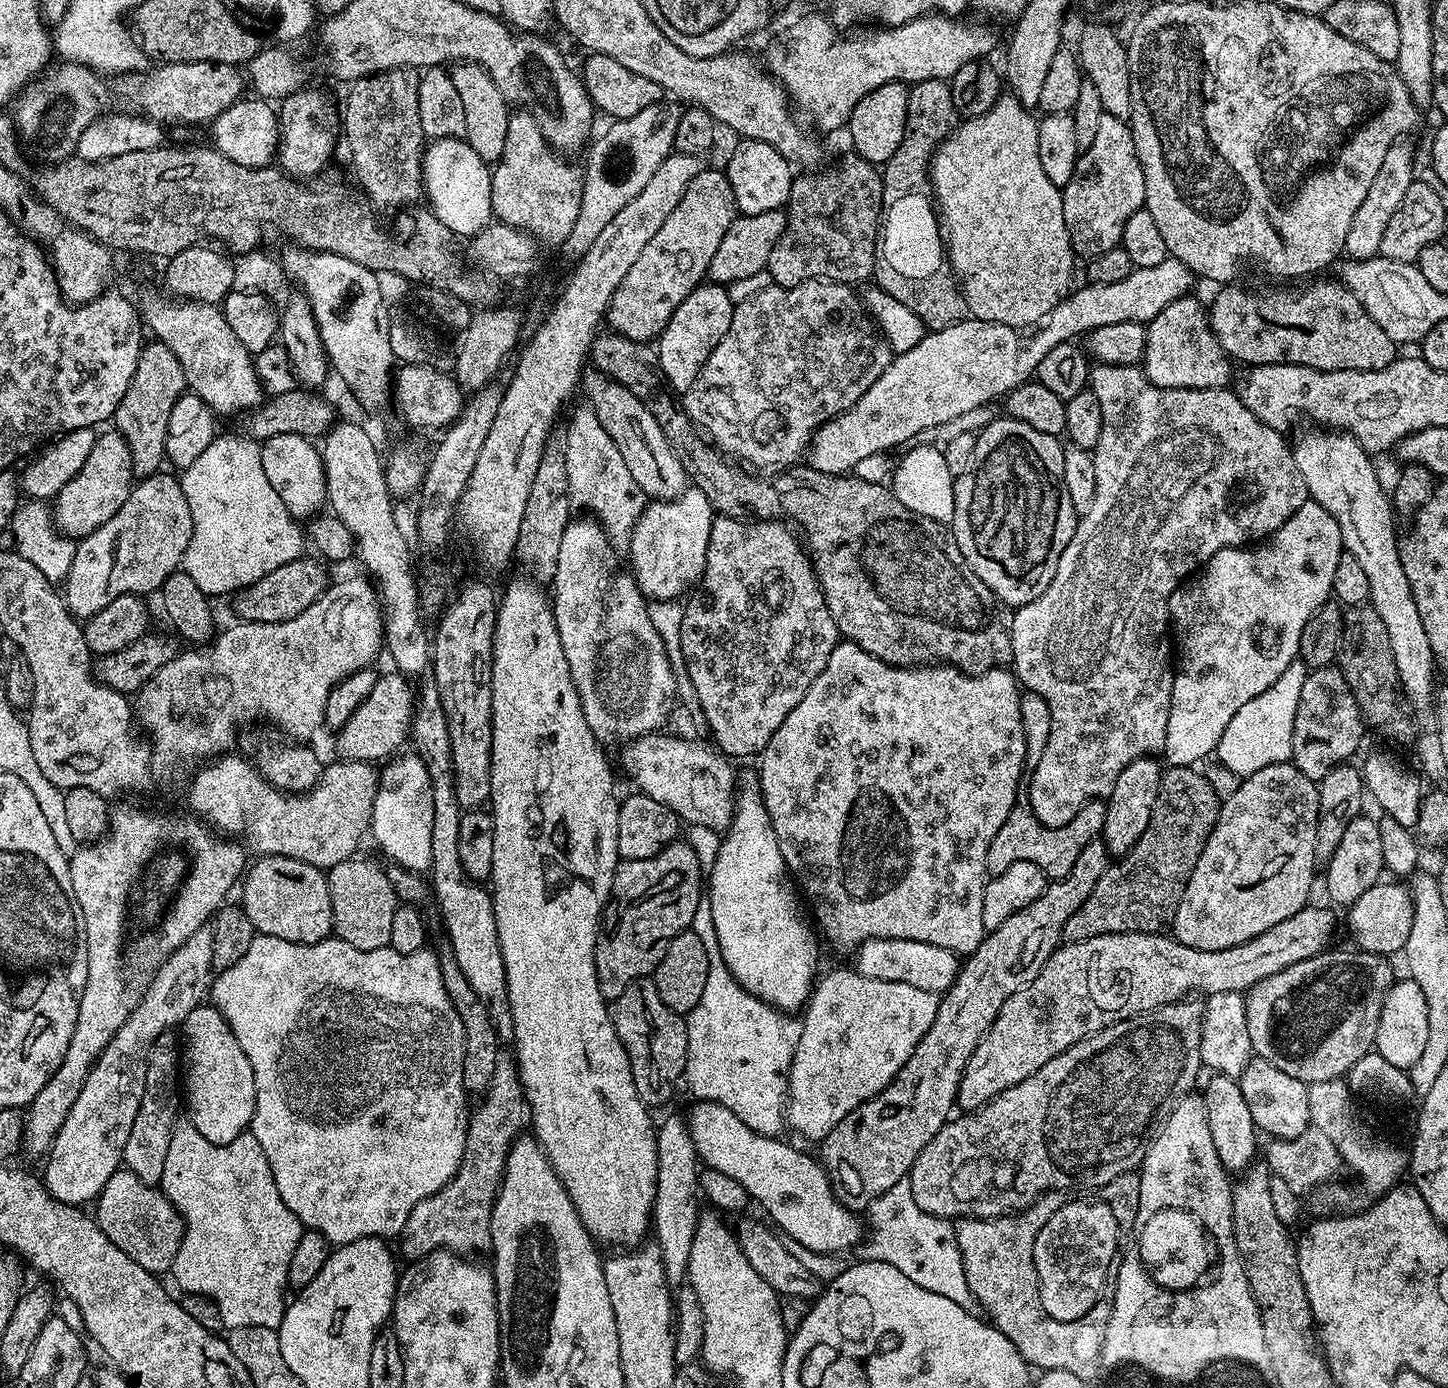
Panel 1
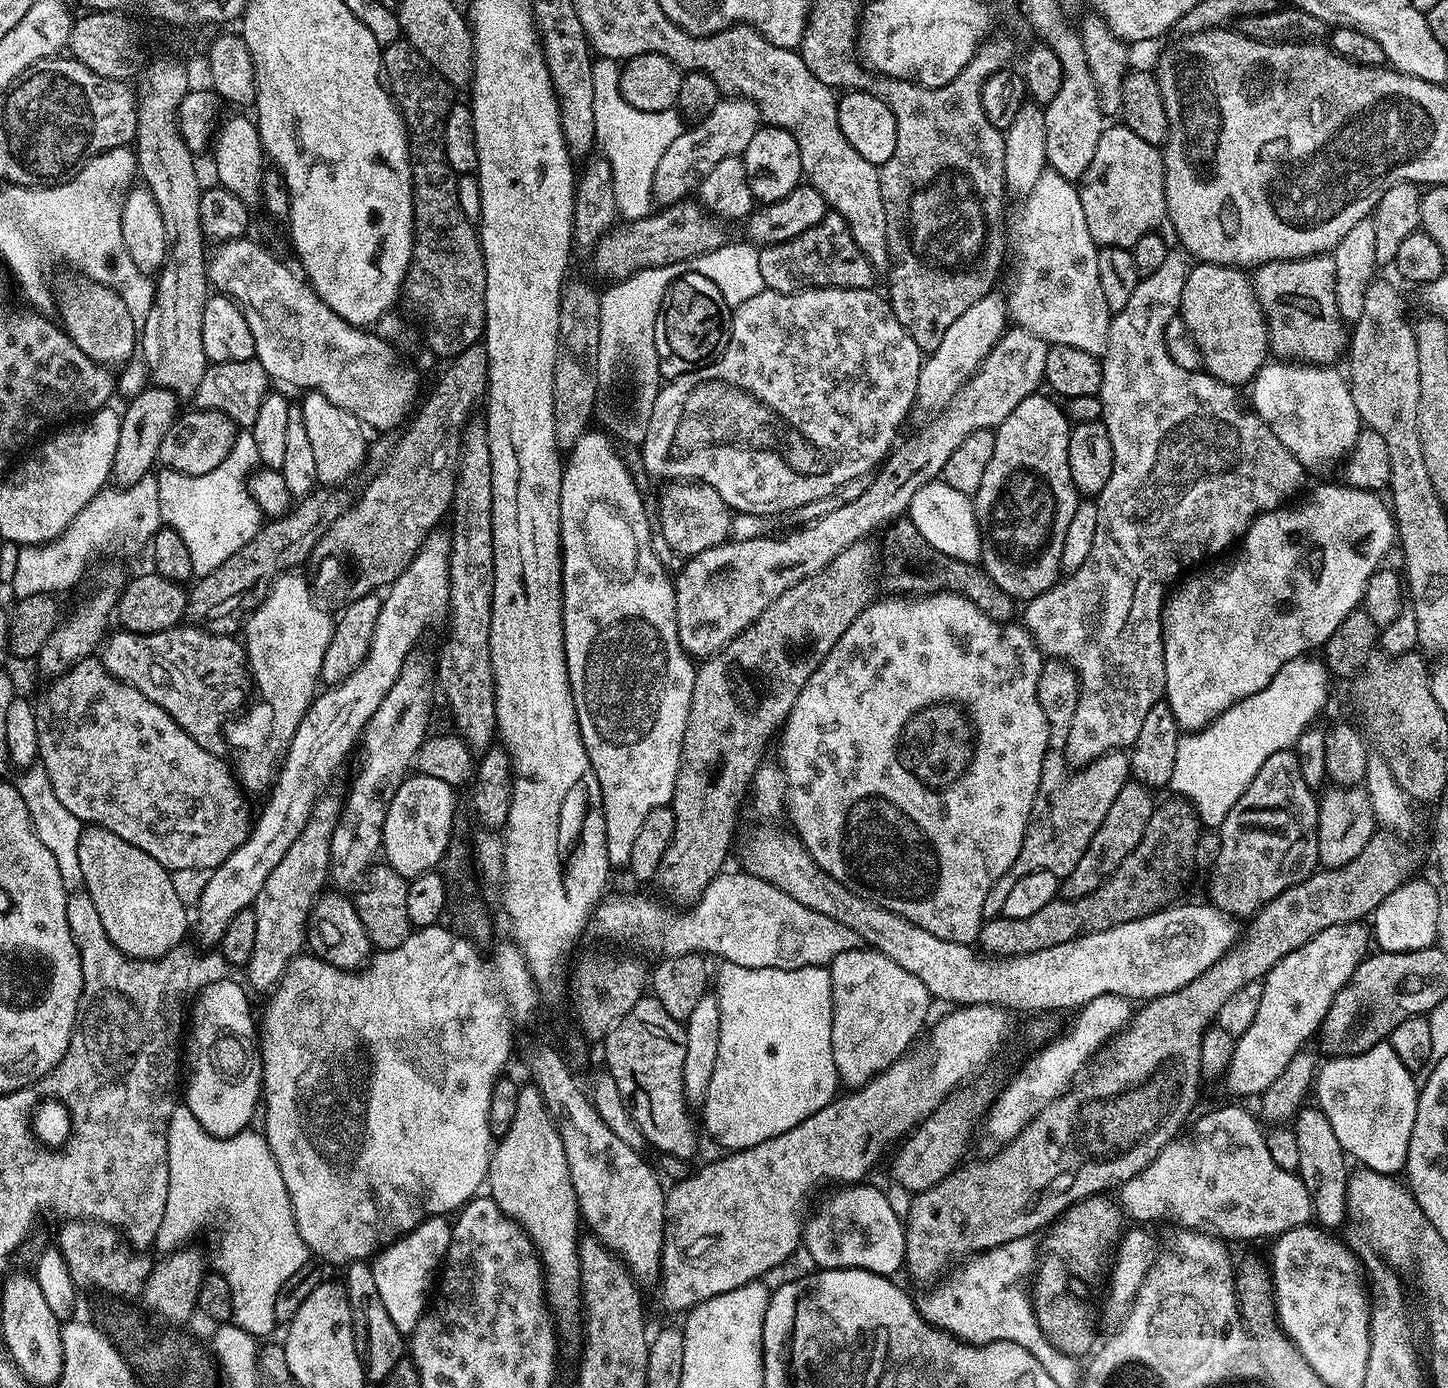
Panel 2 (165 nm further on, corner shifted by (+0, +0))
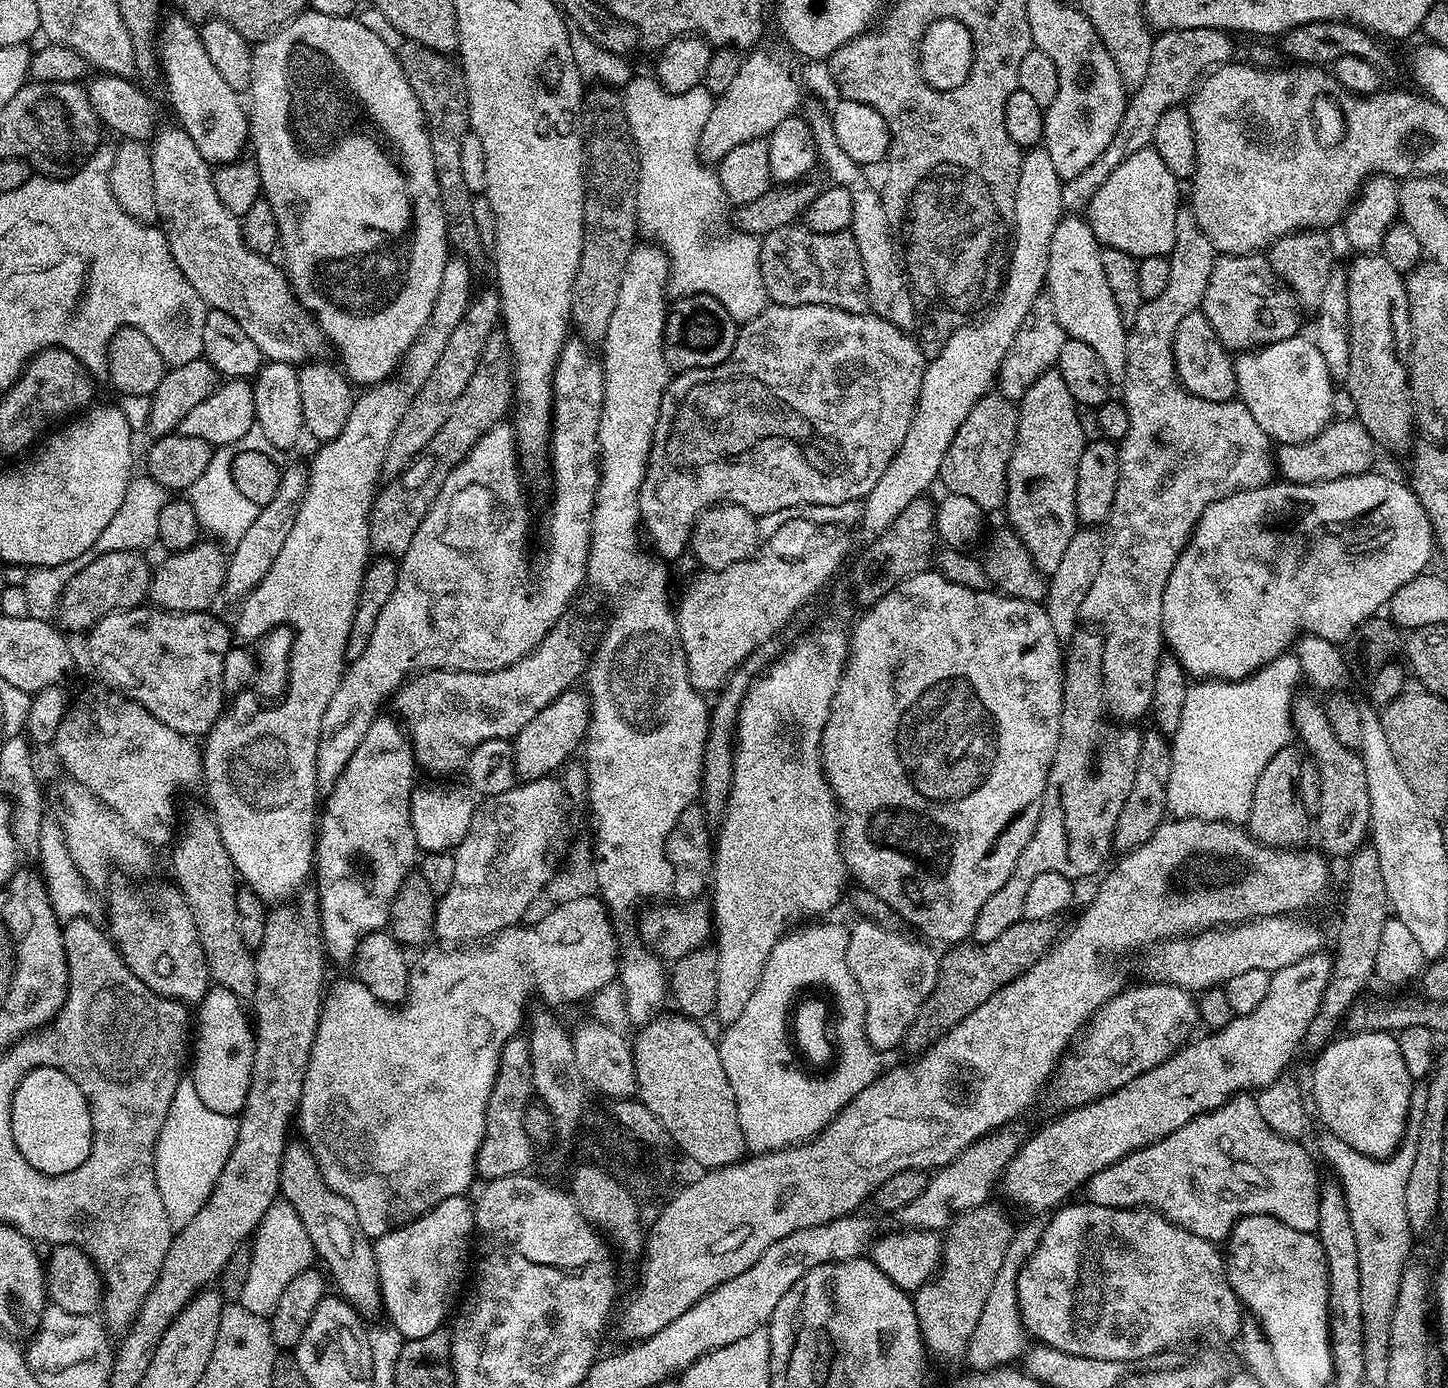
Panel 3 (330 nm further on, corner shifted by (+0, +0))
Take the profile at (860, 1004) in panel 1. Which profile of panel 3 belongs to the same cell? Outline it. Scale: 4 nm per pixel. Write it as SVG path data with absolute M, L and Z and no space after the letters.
M860 918L856 925L851 925L848 933L848 968L856 979L855 987L862 990L866 1002L866 1030L868 1041L878 1050L892 1048L909 1031L919 1008L935 990L938 960L928 948L923 948L916 940L903 936L900 932L891 932L883 928L880 922L872 918Z

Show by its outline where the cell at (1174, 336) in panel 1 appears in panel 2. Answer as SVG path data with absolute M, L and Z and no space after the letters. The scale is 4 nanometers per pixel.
M1203 262L1188 269L1186 286L1182 290L1180 298L1178 316L1191 333L1207 374L1216 380L1221 380L1223 384L1239 386L1239 384L1245 383L1244 385L1247 385L1255 380L1256 373L1266 363L1266 357L1264 357L1264 352L1266 356L1266 332L1262 327L1261 317L1254 307L1253 296L1249 277L1243 271Z

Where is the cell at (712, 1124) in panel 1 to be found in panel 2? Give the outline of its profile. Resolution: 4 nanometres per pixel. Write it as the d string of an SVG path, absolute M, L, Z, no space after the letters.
M861 1182L855 1186L844 1186L836 1192L820 1208L817 1216L812 1216L802 1224L802 1248L808 1251L817 1269L826 1268L861 1268L879 1276L895 1277L904 1256L906 1260L906 1243L902 1216L892 1209L890 1201L884 1197L880 1188L875 1188L869 1182Z

